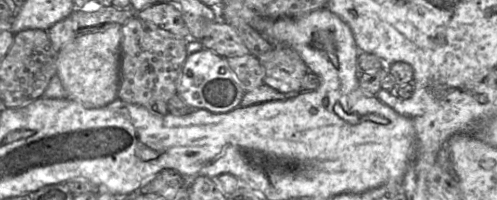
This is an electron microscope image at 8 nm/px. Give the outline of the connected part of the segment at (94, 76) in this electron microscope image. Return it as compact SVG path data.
M105 24L97 31L78 34L70 43L58 50L57 72L67 98L87 108L100 108L118 98L120 85L120 57L122 26Z

